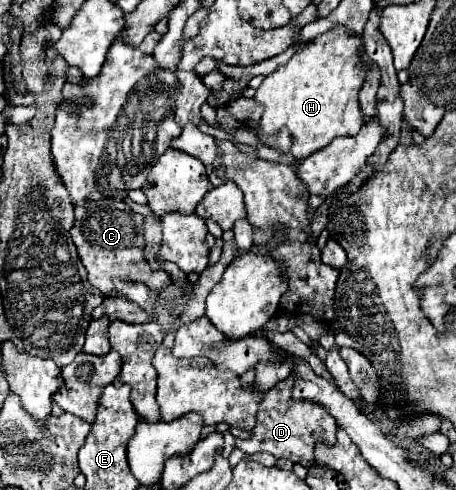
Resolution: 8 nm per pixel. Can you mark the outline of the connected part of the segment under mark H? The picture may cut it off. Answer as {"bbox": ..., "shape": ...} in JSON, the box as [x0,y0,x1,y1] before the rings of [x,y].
{"bbox":[254,27,366,161],"shape":[[[336,27],[336,31],[316,37],[286,65],[280,65],[270,77],[266,77],[254,95],[264,109],[258,133],[276,135],[282,129],[288,129],[292,137],[290,153],[296,161],[324,149],[334,137],[356,135],[364,125],[358,107],[358,87],[362,87],[366,77],[366,69],[360,65],[358,47],[360,39],[356,35]]]}

